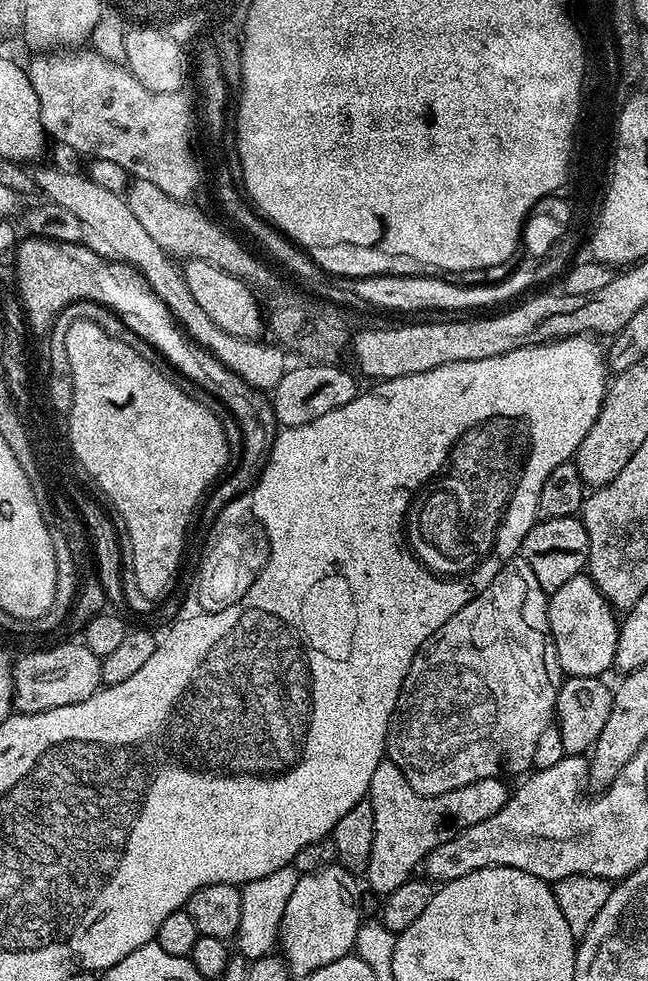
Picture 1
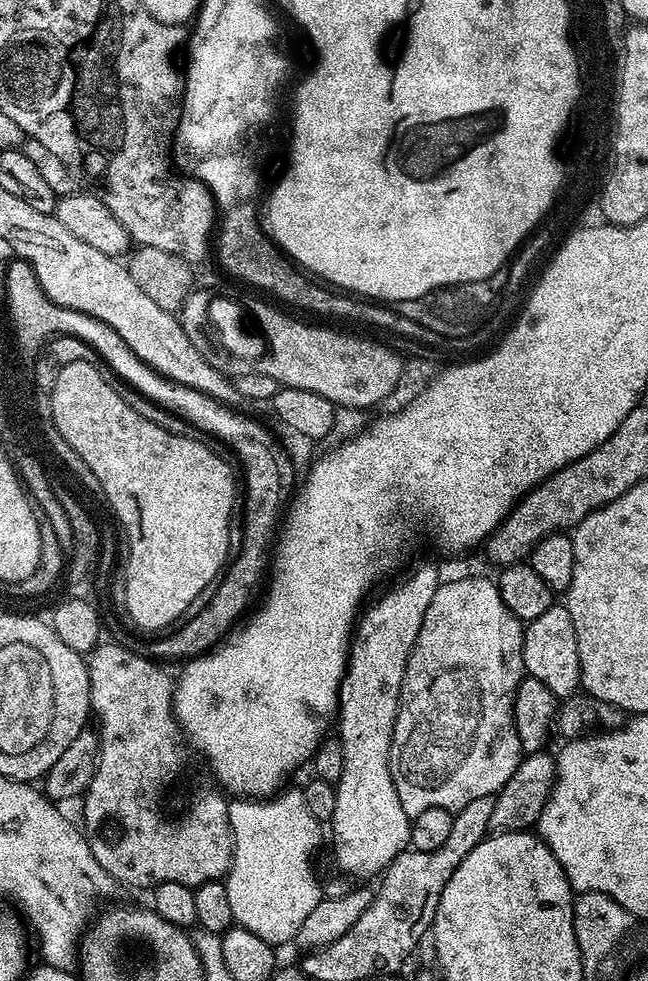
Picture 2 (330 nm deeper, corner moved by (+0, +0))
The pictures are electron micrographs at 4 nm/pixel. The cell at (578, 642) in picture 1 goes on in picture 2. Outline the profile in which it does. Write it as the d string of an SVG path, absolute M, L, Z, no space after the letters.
M554 606L546 610L546 614L538 614L536 620L527 621L524 629L524 666L527 675L538 678L538 682L542 682L542 686L558 698L577 695L581 687L578 638L567 607Z

